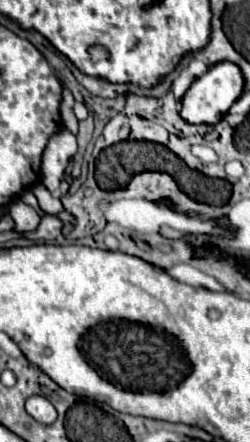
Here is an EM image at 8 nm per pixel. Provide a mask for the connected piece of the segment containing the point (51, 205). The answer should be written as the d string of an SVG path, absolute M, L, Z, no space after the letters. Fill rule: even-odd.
M34 183L30 187L30 191L38 197L38 205L40 205L40 209L44 213L58 213L58 211L62 211L60 199L58 197L52 197L50 191L44 187L44 183Z

